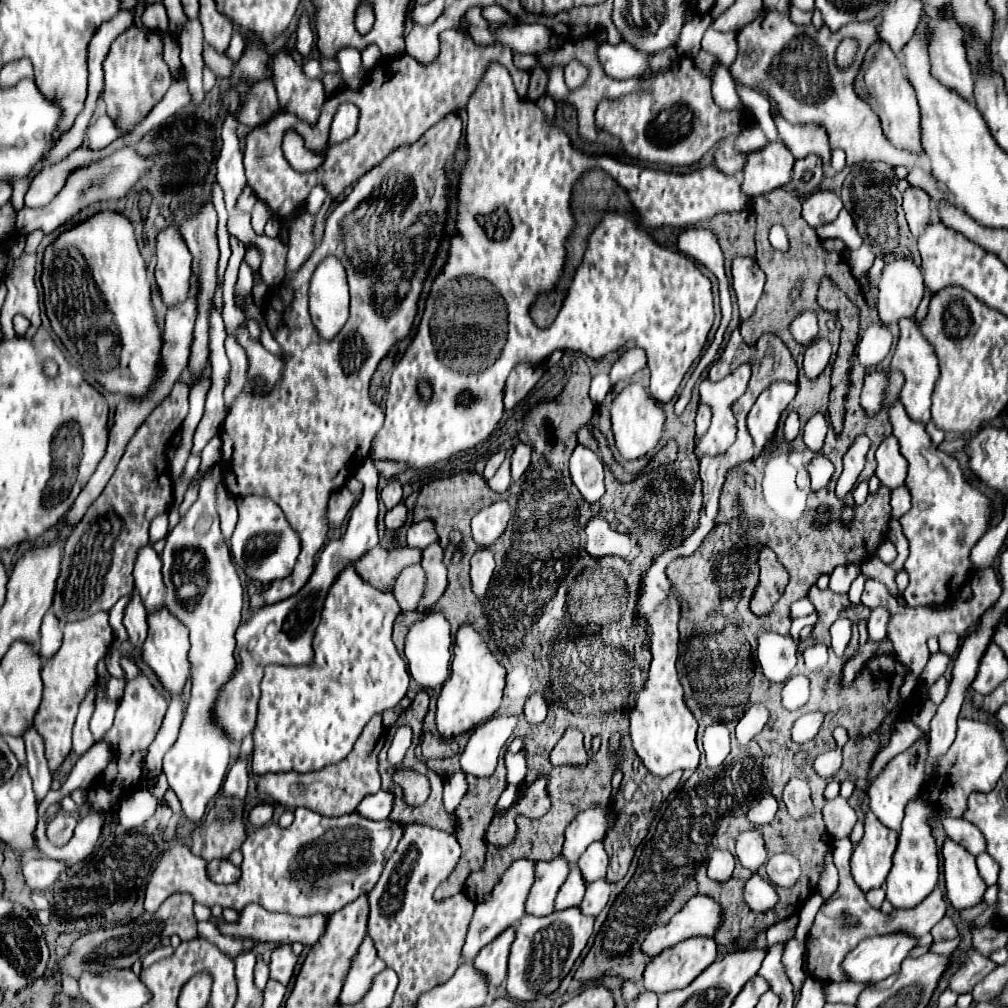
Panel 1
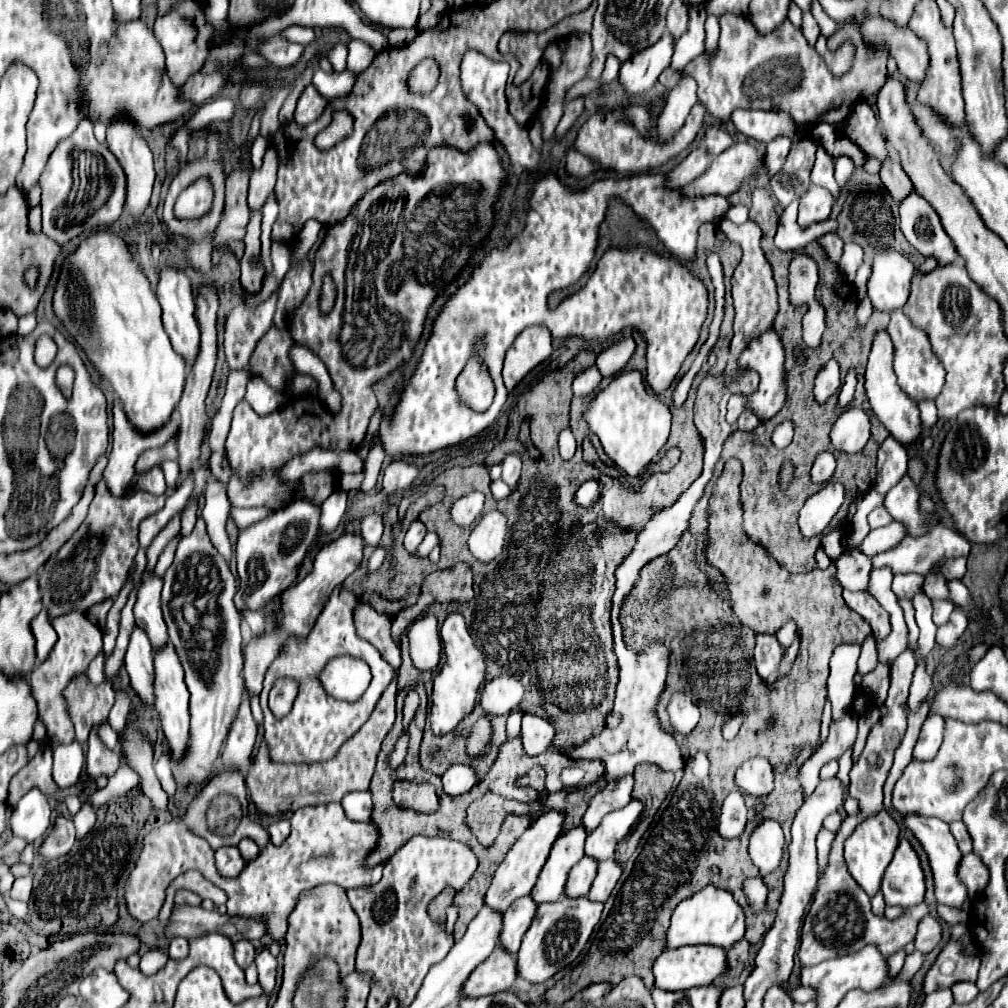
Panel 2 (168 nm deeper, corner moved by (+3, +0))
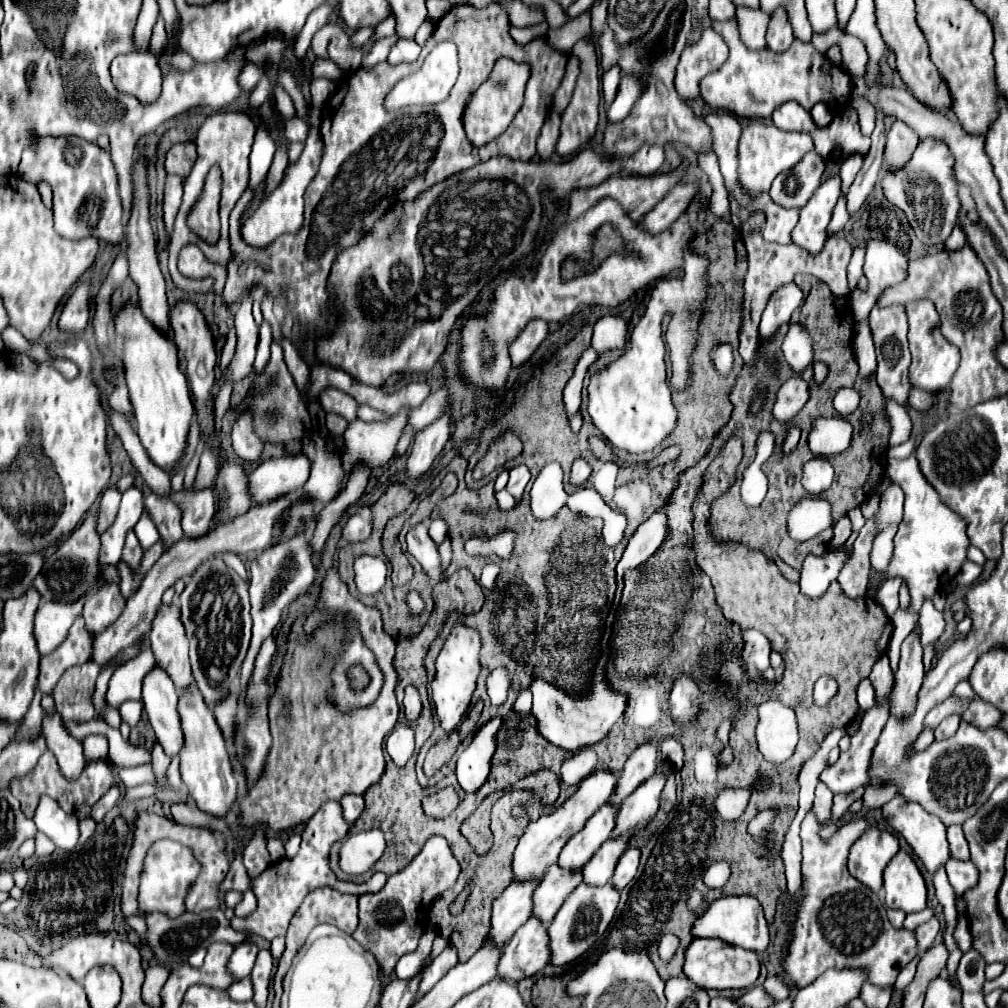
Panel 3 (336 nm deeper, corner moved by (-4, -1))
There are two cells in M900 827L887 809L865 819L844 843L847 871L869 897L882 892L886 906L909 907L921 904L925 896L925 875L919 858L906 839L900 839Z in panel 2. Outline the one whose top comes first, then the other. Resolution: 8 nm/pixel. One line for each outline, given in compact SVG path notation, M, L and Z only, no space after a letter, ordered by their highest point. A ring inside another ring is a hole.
M887 809L881 810L878 814L871 818L865 819L862 824L859 824L855 831L844 843L844 859L847 865L847 871L851 877L855 879L858 886L869 897L875 896L880 892L881 881L885 870L891 859L893 859L895 849L900 842L900 827L898 826L895 818Z
M900 839L881 881L880 891L886 906L909 909L921 904L925 887L925 875L917 853L908 840Z

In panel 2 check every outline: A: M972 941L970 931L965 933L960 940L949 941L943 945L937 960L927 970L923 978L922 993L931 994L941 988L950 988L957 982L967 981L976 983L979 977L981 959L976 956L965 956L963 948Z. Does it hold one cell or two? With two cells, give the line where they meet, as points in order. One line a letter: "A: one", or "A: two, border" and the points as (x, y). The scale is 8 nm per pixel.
A: one

